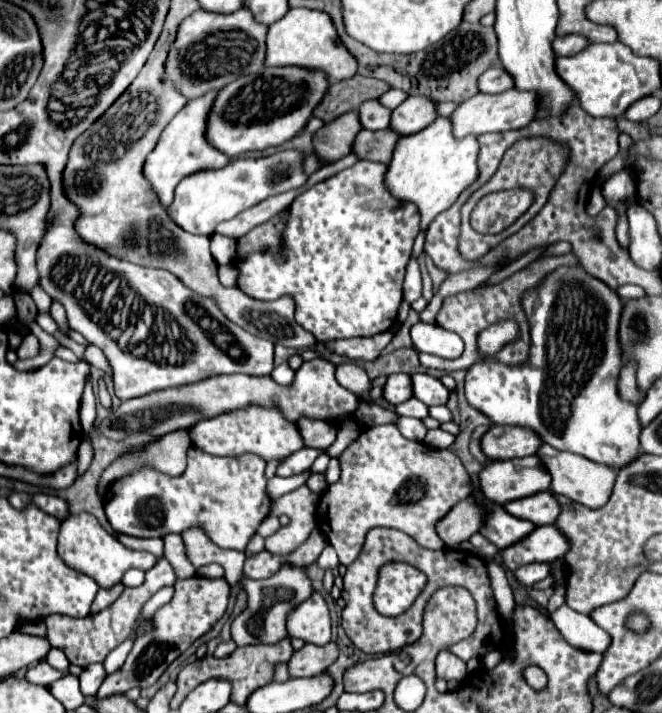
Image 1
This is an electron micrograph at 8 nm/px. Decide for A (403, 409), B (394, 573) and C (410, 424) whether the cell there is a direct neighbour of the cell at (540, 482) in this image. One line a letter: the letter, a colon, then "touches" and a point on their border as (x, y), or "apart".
A: apart
B: apart
C: apart

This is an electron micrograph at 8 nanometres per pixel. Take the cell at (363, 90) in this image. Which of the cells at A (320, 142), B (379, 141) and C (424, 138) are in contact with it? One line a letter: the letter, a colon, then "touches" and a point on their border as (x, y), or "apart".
A: touches (340, 115)
B: apart
C: apart

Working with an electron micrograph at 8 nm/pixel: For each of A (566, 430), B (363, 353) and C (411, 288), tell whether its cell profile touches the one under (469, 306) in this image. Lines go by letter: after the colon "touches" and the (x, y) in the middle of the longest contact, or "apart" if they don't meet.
A: touches (516, 325)
B: apart
C: apart

